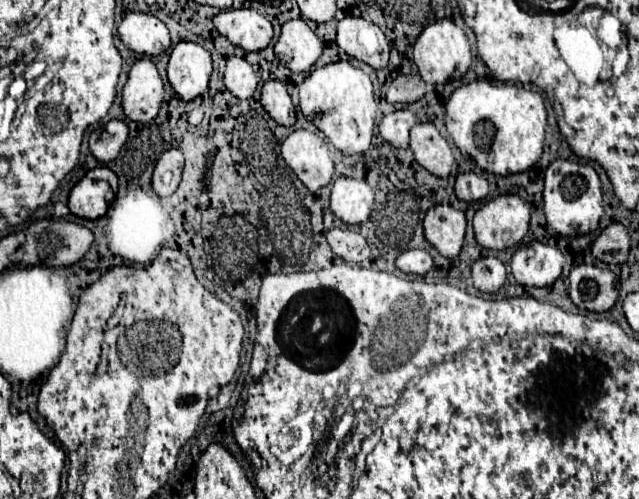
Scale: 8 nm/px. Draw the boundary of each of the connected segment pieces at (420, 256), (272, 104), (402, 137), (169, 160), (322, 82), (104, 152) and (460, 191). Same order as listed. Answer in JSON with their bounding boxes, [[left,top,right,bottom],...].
[[396,250,432,276],[260,80,296,126],[378,108,418,148],[152,148,184,196],[300,60,376,154],[90,120,128,164],[454,172,488,202]]

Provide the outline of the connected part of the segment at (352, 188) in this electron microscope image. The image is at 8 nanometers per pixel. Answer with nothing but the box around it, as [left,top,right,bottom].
[330,176,374,226]

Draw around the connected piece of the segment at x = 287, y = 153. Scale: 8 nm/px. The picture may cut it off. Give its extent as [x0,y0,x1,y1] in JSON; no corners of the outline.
[282,130,334,192]

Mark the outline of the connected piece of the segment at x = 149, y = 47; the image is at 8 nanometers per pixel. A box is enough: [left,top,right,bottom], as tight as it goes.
[118,12,170,56]

